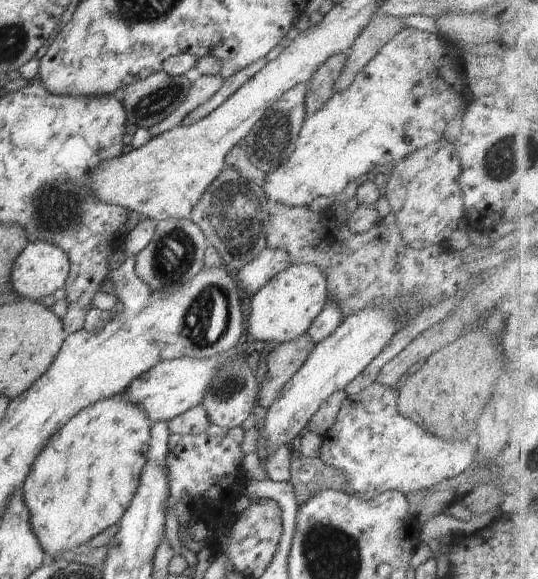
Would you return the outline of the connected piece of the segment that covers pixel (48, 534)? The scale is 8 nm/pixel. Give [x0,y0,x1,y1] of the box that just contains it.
[21,395,151,561]

